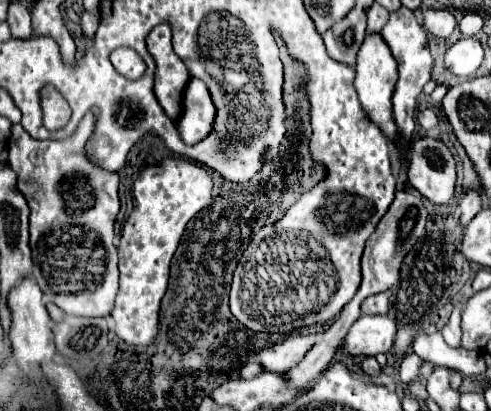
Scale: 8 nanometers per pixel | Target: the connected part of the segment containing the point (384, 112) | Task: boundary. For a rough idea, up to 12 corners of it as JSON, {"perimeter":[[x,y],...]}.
{"perimeter":[[367,34],[355,90],[367,118],[399,142],[391,96],[395,58],[379,34]]}

